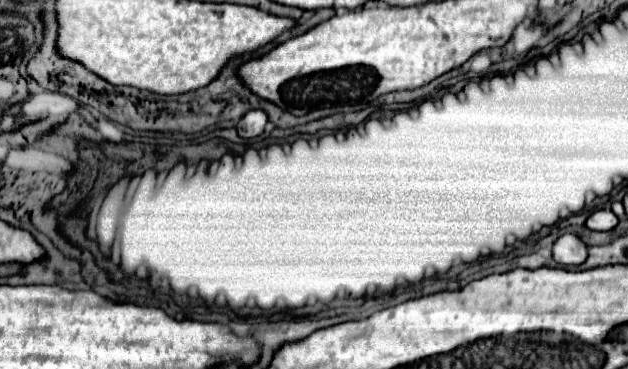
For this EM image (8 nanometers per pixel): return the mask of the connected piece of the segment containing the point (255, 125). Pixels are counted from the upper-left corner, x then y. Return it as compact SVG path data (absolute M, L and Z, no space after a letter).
M250 110L240 122L238 122L238 134L242 138L256 138L264 132L264 126L268 124L268 114L264 110Z

